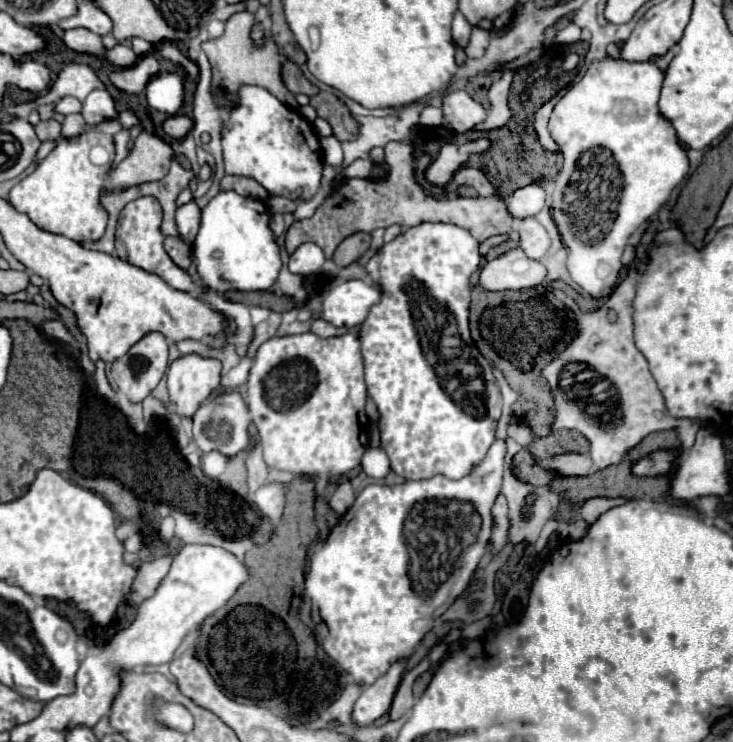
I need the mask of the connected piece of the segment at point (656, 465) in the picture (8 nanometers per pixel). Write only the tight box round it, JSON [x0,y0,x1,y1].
[634,452,674,476]

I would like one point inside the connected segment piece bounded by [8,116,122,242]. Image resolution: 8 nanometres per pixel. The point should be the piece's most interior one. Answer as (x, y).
(62, 195)

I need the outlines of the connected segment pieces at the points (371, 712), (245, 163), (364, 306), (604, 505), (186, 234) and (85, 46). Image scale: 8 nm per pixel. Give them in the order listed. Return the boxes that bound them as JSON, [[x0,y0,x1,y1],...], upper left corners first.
[[352,662,404,726],[222,86,322,200],[322,280,380,328],[580,498,626,524],[176,202,200,244],[64,28,104,56]]

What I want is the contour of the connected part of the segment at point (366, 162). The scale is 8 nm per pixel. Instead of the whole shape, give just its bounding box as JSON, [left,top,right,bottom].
[344,158,374,178]

